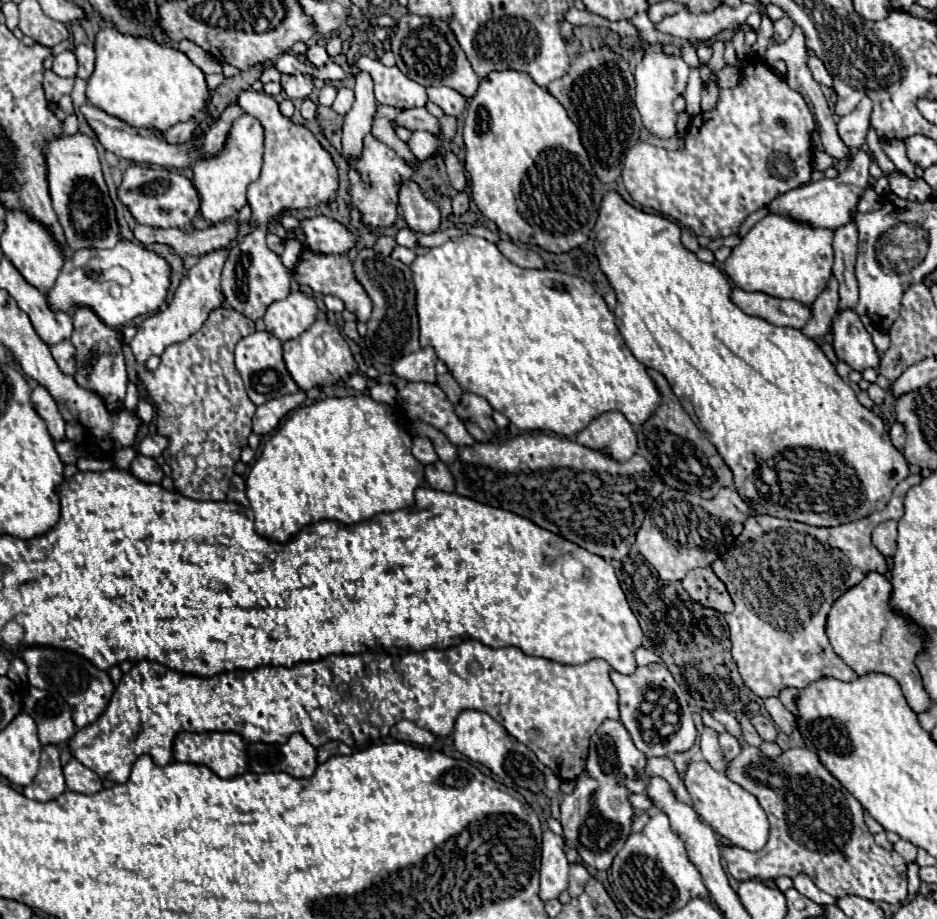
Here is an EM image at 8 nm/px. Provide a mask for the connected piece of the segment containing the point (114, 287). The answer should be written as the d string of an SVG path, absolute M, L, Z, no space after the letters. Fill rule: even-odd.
M121 239L113 249L75 251L75 255L65 261L59 279L47 297L51 309L71 313L79 305L89 305L109 327L119 327L127 325L139 315L147 315L159 309L167 297L169 283L171 267L161 255L145 249L143 245ZM123 275L129 275L129 279L123 281Z

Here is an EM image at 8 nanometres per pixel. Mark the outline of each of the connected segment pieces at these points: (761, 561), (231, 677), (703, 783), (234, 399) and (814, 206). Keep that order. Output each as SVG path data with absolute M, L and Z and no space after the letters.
M909 475L903 479L889 501L889 505L865 519L859 519L855 523L845 523L839 527L811 527L799 521L789 519L777 519L771 515L751 515L745 519L745 529L741 535L733 541L733 547L721 555L721 559L715 559L711 563L713 573L725 583L735 609L725 615L725 621L729 625L731 633L731 653L733 661L739 667L739 673L745 681L745 685L761 699L775 697L783 687L795 687L803 689L815 679L821 677L837 677L841 681L853 681L857 673L843 663L841 657L833 651L827 635L825 635L825 619L831 609L831 605L853 585L857 585L869 571L887 571L885 557L873 547L871 543L871 531L875 525L887 519L901 519L903 515L903 497L909 487L921 483L921 475Z
M467 639L443 651L427 649L407 655L377 655L373 651L363 655L329 655L321 661L297 663L293 667L223 671L209 679L183 675L159 663L139 661L123 675L101 717L69 739L69 749L77 761L95 771L101 779L125 783L133 763L141 755L149 755L157 765L171 763L173 739L179 731L233 731L251 743L285 743L289 735L303 733L313 747L321 747L327 741L343 741L355 749L355 743L365 747L389 737L389 729L401 719L413 721L417 727L439 737L447 737L461 711L477 709L489 713L509 735L525 743L559 779L569 781L579 777L585 769L591 735L603 719L619 719L617 689L609 679L609 663L591 659L583 665L561 665L543 657L525 655L519 647L505 649L507 651L491 649L477 639Z
M691 761L685 773L685 787L693 799L695 811L707 821L721 837L729 839L733 845L743 847L747 851L759 851L767 843L769 835L769 821L757 799L739 787L737 783L729 781L725 773L715 771L705 761Z
M217 307L209 313L209 319L197 333L165 349L159 369L139 371L139 381L145 385L147 399L157 407L157 433L169 441L167 449L163 451L163 459L171 467L171 479L179 495L199 501L225 501L227 497L233 467L239 461L241 449L247 447L247 437L251 435L251 417L255 415L255 405L247 397L243 381L235 369L233 351L239 339L253 331L255 323L245 315L231 307Z
M857 153L851 157L847 163L847 169L841 171L835 179L819 179L811 181L807 185L801 185L797 189L791 189L779 197L775 197L769 205L767 211L773 215L781 215L787 219L793 219L797 223L805 223L811 227L821 227L821 229L837 229L845 223L851 221L851 213L857 207L859 197L863 191L871 185L871 175L869 175L869 155L867 153Z

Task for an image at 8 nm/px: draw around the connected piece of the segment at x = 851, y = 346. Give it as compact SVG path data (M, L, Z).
M853 309L841 311L841 315L833 319L831 333L837 359L845 361L855 371L863 371L867 367L877 369L879 355L873 347L871 335L865 331L859 315Z

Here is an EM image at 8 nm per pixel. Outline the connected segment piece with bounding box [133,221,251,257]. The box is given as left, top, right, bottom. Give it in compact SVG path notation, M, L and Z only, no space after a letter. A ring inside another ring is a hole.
M225 221L205 231L193 231L193 235L181 229L159 229L159 227L145 227L145 225L137 225L133 233L143 245L165 243L173 247L173 251L177 251L181 257L187 257L187 255L203 255L209 251L217 251L229 245L233 239L245 237L249 231L251 229L247 223L235 229L233 221Z

